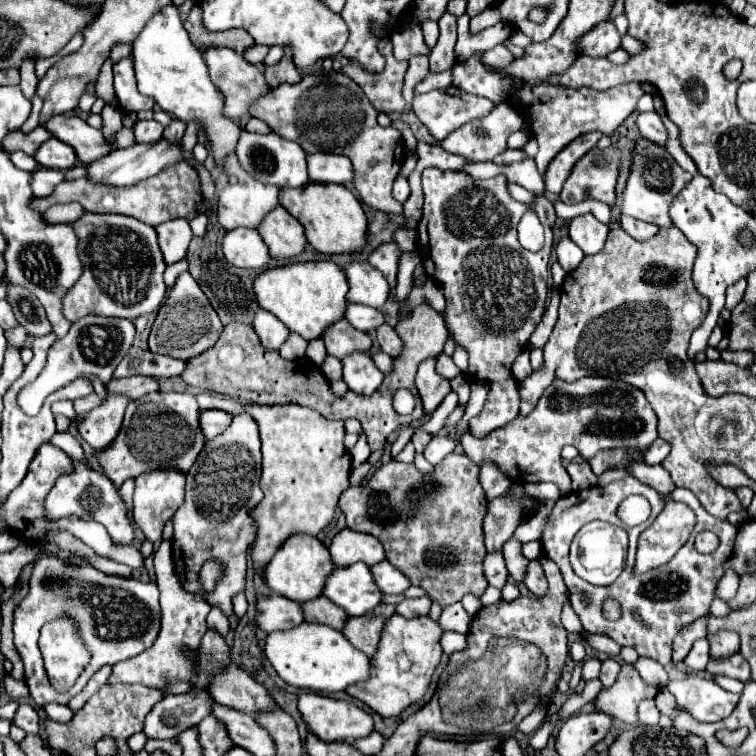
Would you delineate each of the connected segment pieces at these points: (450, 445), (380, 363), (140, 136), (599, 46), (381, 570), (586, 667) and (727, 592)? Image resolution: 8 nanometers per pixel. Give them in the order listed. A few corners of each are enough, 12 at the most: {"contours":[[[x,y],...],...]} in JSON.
{"contours":[[[434,437],[424,449],[432,465],[454,451],[454,439]],[[384,351],[372,355],[382,373],[392,373],[392,357]],[[136,121],[136,143],[162,139],[164,127],[152,121]],[[600,23],[580,41],[580,55],[606,57],[620,47],[614,23]],[[388,561],[374,565],[380,591],[402,595],[410,587],[408,577]],[[588,659],[582,665],[582,679],[598,679],[600,659]],[[728,569],[718,584],[725,602],[736,595],[739,576]]]}

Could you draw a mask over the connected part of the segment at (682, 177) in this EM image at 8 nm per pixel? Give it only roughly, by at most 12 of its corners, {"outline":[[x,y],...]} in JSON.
{"outline":[[642,137],[622,213],[672,225],[670,203],[690,183],[664,147]]}

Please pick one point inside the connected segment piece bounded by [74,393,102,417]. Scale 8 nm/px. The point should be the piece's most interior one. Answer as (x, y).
(82, 406)

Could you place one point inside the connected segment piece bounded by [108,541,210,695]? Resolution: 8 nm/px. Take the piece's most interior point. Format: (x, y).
(183, 615)

